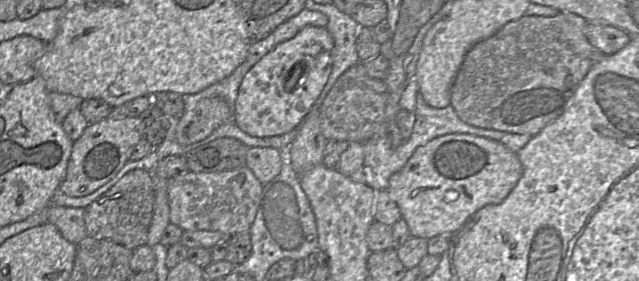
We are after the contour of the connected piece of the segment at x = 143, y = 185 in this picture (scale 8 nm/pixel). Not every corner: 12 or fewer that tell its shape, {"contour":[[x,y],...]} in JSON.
{"contour":[[135,169],[84,209],[87,236],[146,245],[152,173]]}

